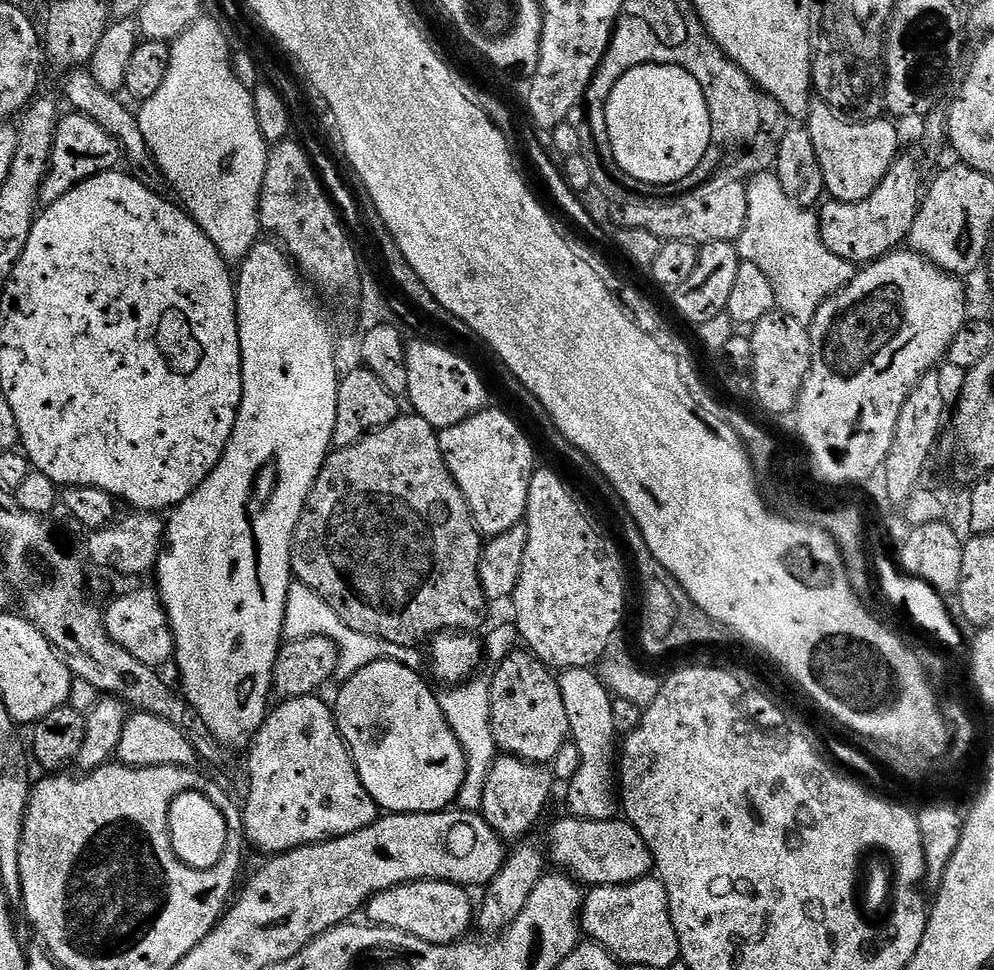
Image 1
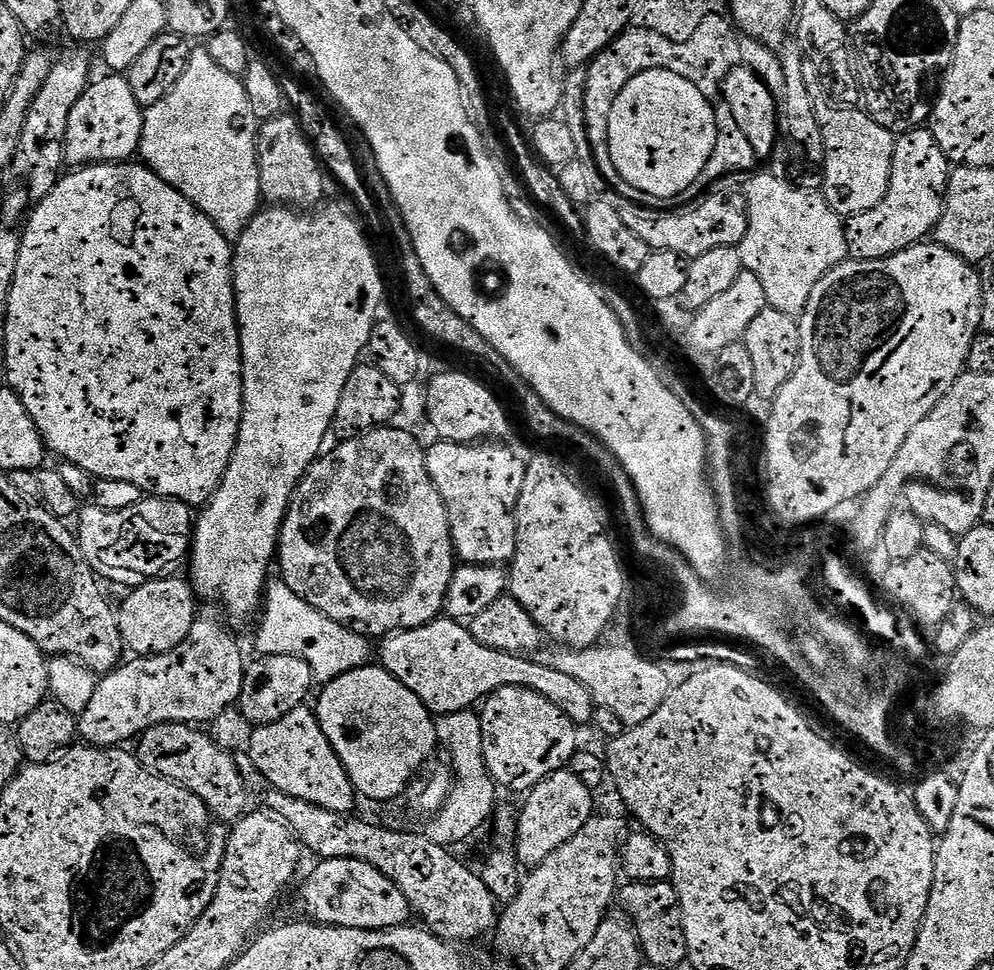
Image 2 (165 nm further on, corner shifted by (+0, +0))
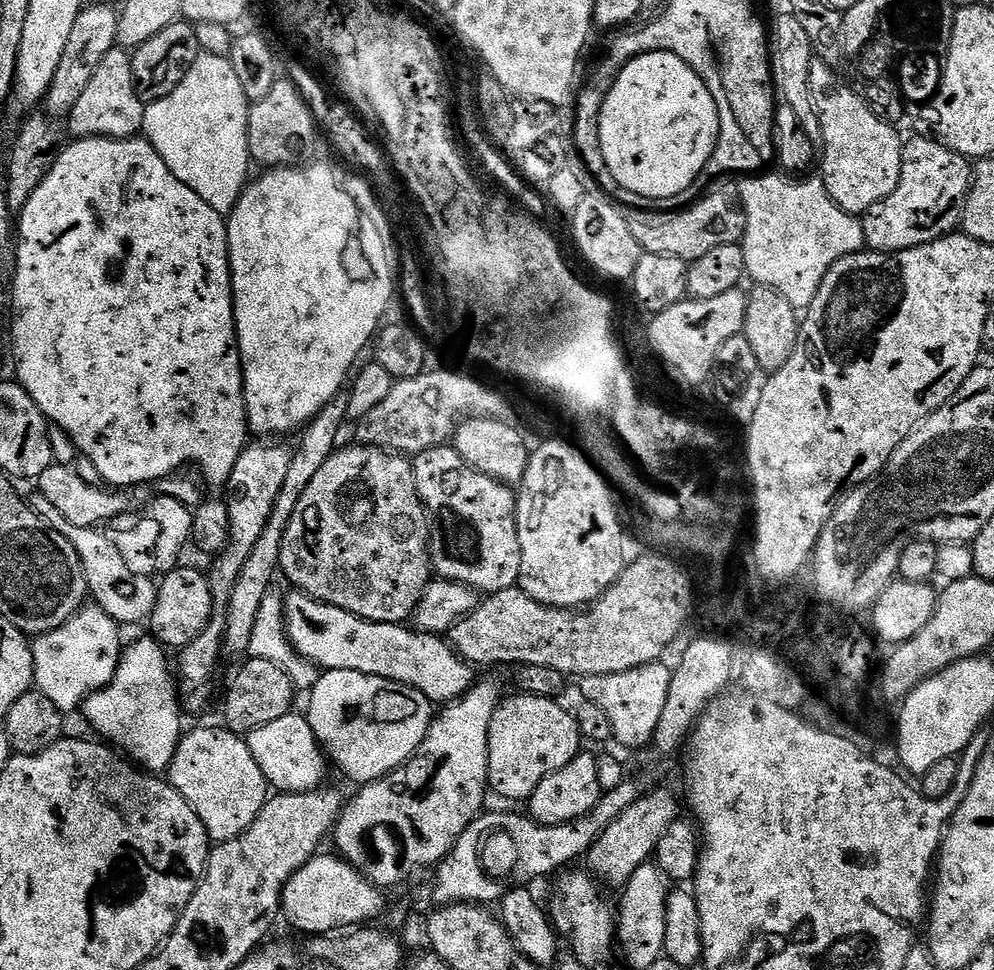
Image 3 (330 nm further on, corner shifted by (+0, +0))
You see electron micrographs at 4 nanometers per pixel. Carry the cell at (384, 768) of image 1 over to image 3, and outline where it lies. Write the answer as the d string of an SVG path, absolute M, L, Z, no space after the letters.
M334 668L325 671L320 681L307 693L306 698L308 721L327 759L331 763L333 760L350 779L357 780L357 785L360 786L380 780L401 764L405 764L411 756L415 756L434 719L432 701L426 699L418 689L354 670Z

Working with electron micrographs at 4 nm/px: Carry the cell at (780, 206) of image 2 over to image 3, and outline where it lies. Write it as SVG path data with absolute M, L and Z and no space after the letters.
M776 172L769 176L749 175L739 181L740 200L744 203L744 270L749 277L756 279L757 285L773 288L786 298L786 302L790 302L790 306L806 310L814 302L828 271L842 258L852 256L865 247L864 226L853 213L842 210L834 203L823 179L799 180Z

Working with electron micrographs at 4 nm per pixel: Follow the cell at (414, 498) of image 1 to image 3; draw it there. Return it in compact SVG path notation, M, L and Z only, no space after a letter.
M355 446L356 448L341 447L332 453L329 460L322 466L322 470L314 475L305 493L298 502L294 514L290 518L290 526L286 526L286 534L282 538L282 550L280 551L279 571L284 572L286 579L292 583L293 589L305 592L320 600L323 604L338 606L355 616L361 616L375 624L404 624L415 612L422 594L426 590L430 579L430 557L428 554L428 542L430 539L430 516L424 503L420 501L420 495L416 489L416 479L412 473L412 460L399 454L389 454L382 448L369 448L367 446Z

